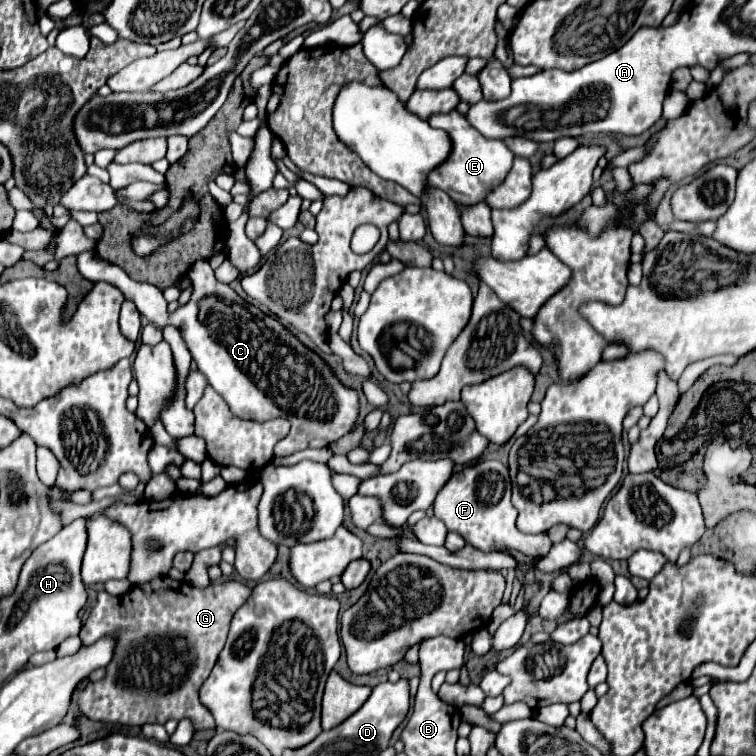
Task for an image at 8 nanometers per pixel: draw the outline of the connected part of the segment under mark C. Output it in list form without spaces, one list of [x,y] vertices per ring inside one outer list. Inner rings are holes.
[[[96,250],[78,254],[78,270],[90,282],[112,282],[126,298],[136,302],[138,312],[144,314],[156,328],[178,328],[198,370],[224,398],[234,416],[256,422],[272,420],[274,416],[288,418],[292,428],[288,436],[274,446],[276,456],[290,456],[292,452],[304,448],[330,446],[348,434],[356,422],[358,394],[346,388],[332,374],[328,364],[300,344],[278,320],[242,300],[228,284],[218,282],[206,260],[192,264],[192,298],[174,312],[168,312],[168,302],[156,286],[134,282],[122,268],[102,260]],[[250,384],[258,390],[250,392]],[[310,384],[316,384],[316,392],[308,392]]]

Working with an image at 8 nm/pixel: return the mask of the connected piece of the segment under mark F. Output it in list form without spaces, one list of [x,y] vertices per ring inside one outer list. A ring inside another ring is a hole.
[[[484,460],[478,462],[474,466],[466,466],[464,470],[456,472],[446,484],[444,488],[438,492],[436,500],[434,500],[434,516],[440,518],[446,528],[450,532],[458,532],[470,546],[474,546],[480,552],[500,552],[500,550],[520,550],[526,556],[546,556],[552,542],[550,538],[544,534],[544,542],[540,540],[540,536],[532,536],[532,534],[522,534],[516,530],[516,508],[510,502],[510,476],[508,476],[508,468],[502,462],[492,462],[492,460]]]

